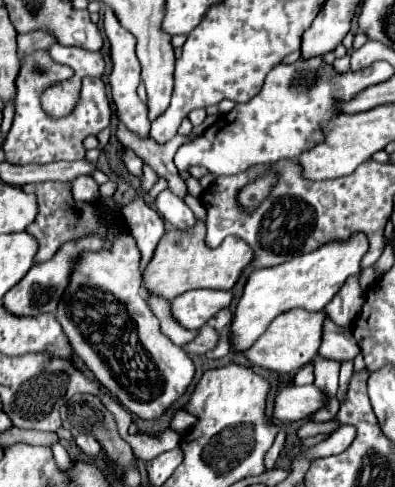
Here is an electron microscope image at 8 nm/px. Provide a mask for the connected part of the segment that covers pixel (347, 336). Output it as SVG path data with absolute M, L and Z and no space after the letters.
M325 317L319 355L327 359L335 359L335 361L347 361L347 359L353 359L357 353L359 353L359 345L353 337L353 331L339 329L339 325L333 325L333 321Z

